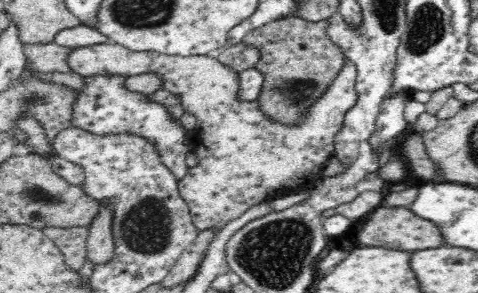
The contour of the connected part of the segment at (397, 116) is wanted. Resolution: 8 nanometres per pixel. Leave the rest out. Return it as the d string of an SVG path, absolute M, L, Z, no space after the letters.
M398 91L384 95L384 102L381 104L378 114L375 133L369 139L374 148L383 148L387 140L393 136L403 133L408 128L408 123L404 118L404 108L411 95L405 91Z

